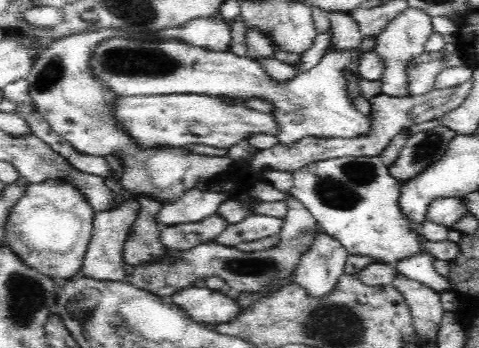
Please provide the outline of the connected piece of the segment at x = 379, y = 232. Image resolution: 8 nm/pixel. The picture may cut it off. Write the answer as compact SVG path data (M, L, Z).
M347 156L333 159L318 159L302 168L292 169L294 178L289 196L300 202L315 221L330 235L340 239L350 254L368 254L386 259L395 264L399 258L421 253L417 238L405 227L405 220L398 209L401 190L397 180L390 176L384 161L378 156Z

